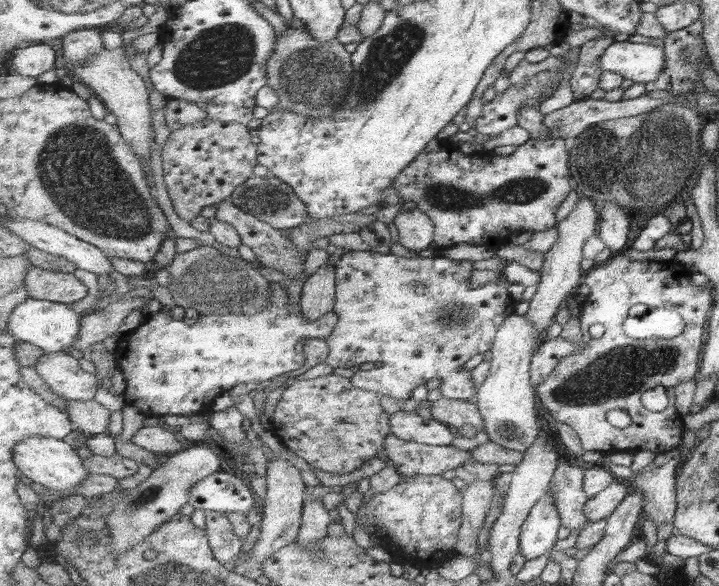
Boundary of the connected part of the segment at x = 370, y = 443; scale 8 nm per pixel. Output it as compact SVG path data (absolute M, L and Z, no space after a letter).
M334 373L318 376L312 379L295 380L282 392L280 400L274 408L273 415L270 418L271 431L280 440L280 443L284 447L291 449L297 456L303 458L312 467L333 474L347 474L361 468L365 462L371 460L371 458L377 457L379 453L384 453L384 440L392 433L392 428L390 423L390 414L387 414L387 412L381 408L381 404L379 404L380 396L381 394L377 392L371 392L370 390L363 390L356 387L354 383L351 382L350 378L345 378L345 376L340 376L339 374Z

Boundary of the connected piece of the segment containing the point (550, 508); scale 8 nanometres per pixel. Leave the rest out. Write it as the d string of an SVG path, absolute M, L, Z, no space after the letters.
M551 490L541 498L531 510L522 528L520 553L525 560L539 558L551 552L551 548L559 542L557 534L561 530L562 516L558 506L554 504L556 498Z

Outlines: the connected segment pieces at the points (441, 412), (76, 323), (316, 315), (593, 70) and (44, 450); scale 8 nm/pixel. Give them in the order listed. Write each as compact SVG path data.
M443 396L431 402L431 414L443 424L454 428L473 426L481 431L485 428L485 419L473 400L455 400Z
M33 297L21 302L9 318L6 330L13 333L19 340L42 348L45 352L63 352L73 347L81 332L83 313L75 312L67 303L51 302Z
M326 262L305 280L300 304L309 321L320 319L335 310L336 276L336 265Z
M602 35L580 47L581 62L576 64L569 81L575 100L590 99L591 94L600 88L601 75L604 72L600 63L601 55L615 43L613 37Z
M34 437L24 440L14 449L14 462L18 464L20 472L31 479L33 483L42 485L47 490L53 490L57 492L70 492L66 496L73 495L78 487L83 485L83 482L90 476L90 471L87 470L86 464L84 464L84 458L78 454L76 450L73 450L71 444L63 442L63 440L55 438L40 438Z

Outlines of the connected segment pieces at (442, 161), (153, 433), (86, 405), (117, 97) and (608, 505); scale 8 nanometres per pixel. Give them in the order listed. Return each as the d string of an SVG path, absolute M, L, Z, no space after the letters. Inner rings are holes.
M561 137L551 140L531 138L517 147L511 155L495 155L491 151L467 155L449 143L433 139L423 153L403 169L392 188L394 187L400 198L415 202L416 208L433 220L437 249L459 244L488 245L489 242L509 237L517 230L545 232L558 224L555 212L567 200L569 192L575 189L569 166L570 144L571 142Z
M151 422L147 427L141 427L137 435L129 439L137 446L155 454L173 454L185 450L173 432Z
M68 400L65 412L69 414L74 426L85 434L109 434L111 410L93 400Z
M115 48L115 50L99 50L99 54L83 64L83 66L71 66L71 71L78 77L78 81L85 84L92 94L94 94L106 107L107 112L111 112L116 118L121 134L129 140L142 162L146 179L151 188L155 186L155 176L151 164L151 154L153 154L153 142L155 143L155 132L151 123L151 104L149 104L149 90L145 86L145 80L141 74L137 74L131 64L127 61L125 48Z
M614 481L603 492L597 494L597 497L590 498L586 503L586 516L591 522L608 519L615 510L628 498L629 488L621 482Z

